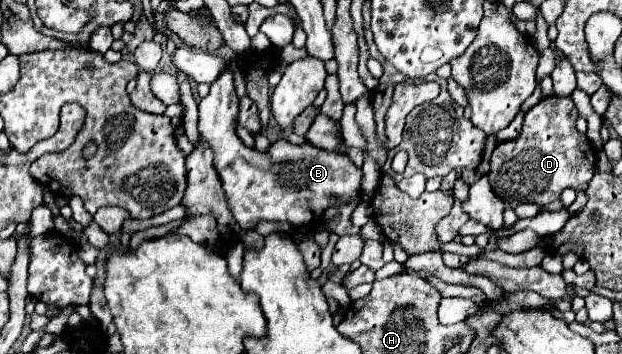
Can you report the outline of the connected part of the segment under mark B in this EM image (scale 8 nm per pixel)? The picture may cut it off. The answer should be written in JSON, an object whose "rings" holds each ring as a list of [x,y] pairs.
{"rings":[[[226,69],[222,77],[212,83],[210,93],[200,101],[198,111],[198,131],[214,153],[214,169],[226,193],[228,207],[242,229],[250,231],[258,219],[286,221],[294,227],[312,227],[330,203],[344,203],[360,195],[362,171],[348,155],[322,151],[310,143],[292,145],[284,139],[270,145],[268,153],[248,149],[236,135],[239,98],[234,93],[232,69]]]}

